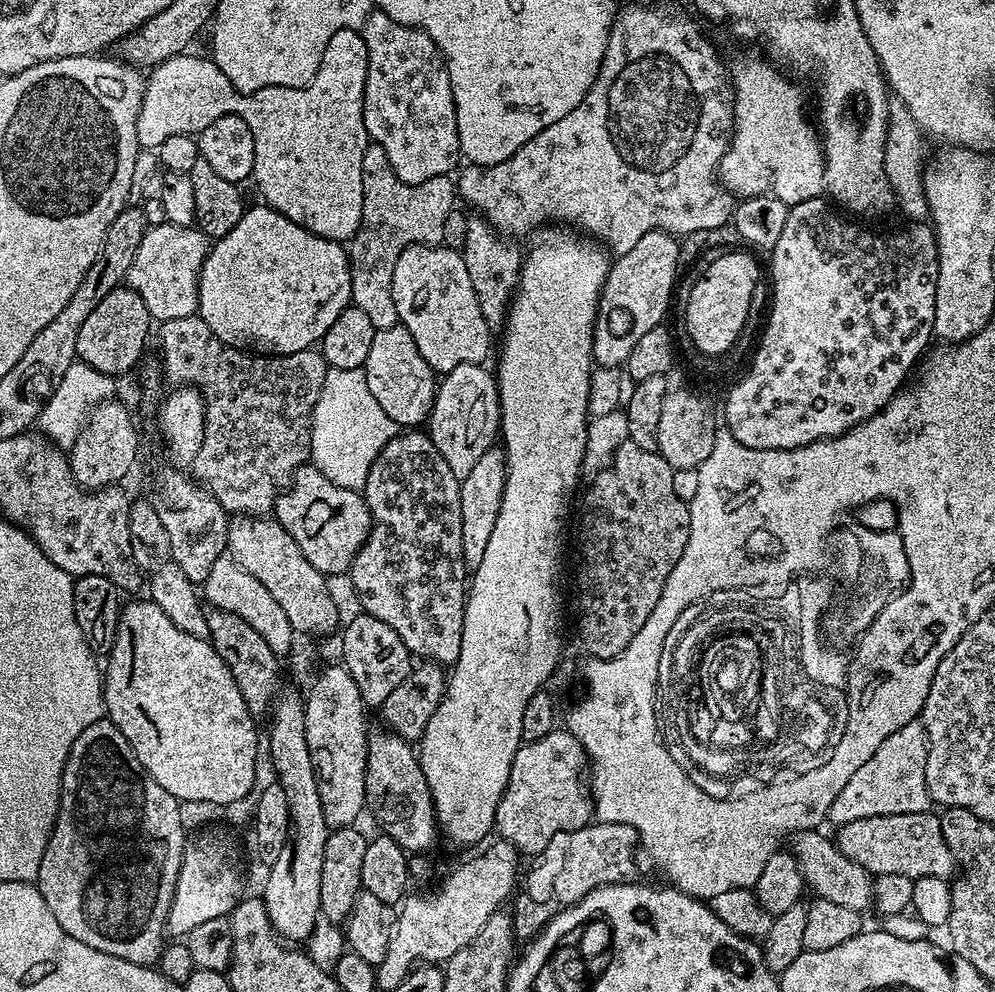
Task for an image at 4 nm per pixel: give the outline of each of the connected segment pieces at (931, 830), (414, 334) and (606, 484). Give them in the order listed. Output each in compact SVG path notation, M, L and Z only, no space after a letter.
M932 810L861 818L846 822L845 825L837 827L835 832L834 843L837 850L848 860L858 862L858 866L871 872L873 877L902 874L912 881L923 876L948 878L958 868L946 838L942 838L940 817Z
M411 244L402 250L394 266L392 293L396 299L397 321L410 330L410 338L414 338L422 358L426 358L433 372L443 374L454 370L454 366L484 364L487 361L493 333L486 318L482 318L482 306L478 306L474 286L470 286L470 274L466 274L463 255L457 249L434 244Z
M626 439L618 446L610 465L610 471L607 474L601 474L591 481L592 489L584 496L584 513L580 516L580 565L576 568L576 632L580 635L580 644L589 653L587 654L593 660L609 660L626 646L646 626L646 618L658 606L658 598L662 598L662 586L666 586L666 578L670 578L670 570L678 566L678 558L682 558L682 550L686 550L686 542L690 538L690 510L689 501L678 498L678 493L674 491L674 470L666 458L662 458L659 452L642 450L633 440Z

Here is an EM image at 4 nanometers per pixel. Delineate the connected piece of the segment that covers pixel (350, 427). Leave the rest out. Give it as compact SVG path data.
M329 368L322 390L318 394L318 402L312 411L312 447L310 449L311 463L315 464L330 482L343 488L363 489L366 478L370 474L376 455L383 450L386 442L390 442L397 435L398 426L378 406L374 394L370 394L370 386L366 386L366 374L363 368L354 370L338 370Z

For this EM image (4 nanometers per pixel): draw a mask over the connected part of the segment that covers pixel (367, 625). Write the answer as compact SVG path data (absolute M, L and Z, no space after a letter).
M359 614L348 625L345 623L344 637L340 640L340 648L344 651L343 667L347 668L350 678L360 688L360 697L365 705L381 706L389 698L398 686L402 686L404 680L414 668L414 657L408 651L408 647L386 626L386 622L378 622L378 618L367 614Z

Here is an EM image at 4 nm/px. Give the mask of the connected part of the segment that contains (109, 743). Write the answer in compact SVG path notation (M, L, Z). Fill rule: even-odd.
M101 718L82 734L74 742L70 754L66 758L66 766L62 770L62 782L60 783L60 809L56 812L56 821L52 824L52 833L46 837L46 850L42 854L42 860L37 863L34 883L42 894L46 906L50 906L50 914L54 914L58 926L70 934L70 938L78 938L78 942L86 942L86 946L94 946L94 950L102 950L102 954L114 954L114 958L126 958L126 962L135 964L155 965L160 959L166 943L167 914L171 908L171 900L174 898L175 884L178 882L180 863L183 860L186 833L184 834L184 820L180 817L181 801L172 796L138 762L130 742L114 726L112 721Z

